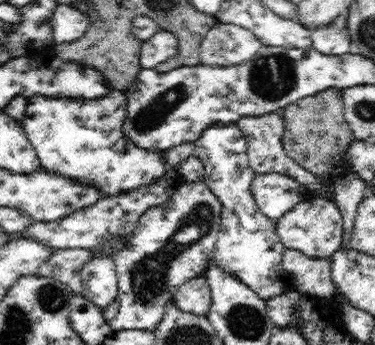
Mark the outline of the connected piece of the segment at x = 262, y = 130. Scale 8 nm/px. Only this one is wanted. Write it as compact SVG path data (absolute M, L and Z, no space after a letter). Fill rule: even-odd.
M281 112L267 113L263 116L243 117L235 123L242 135L246 137L248 145L248 153L246 154L249 166L256 174L265 173L289 173L293 179L303 184L311 192L319 194L319 198L334 202L336 193L333 189L332 179L317 178L315 173L311 173L303 166L299 166L289 155L285 154L283 143L283 134L285 130L285 121Z

